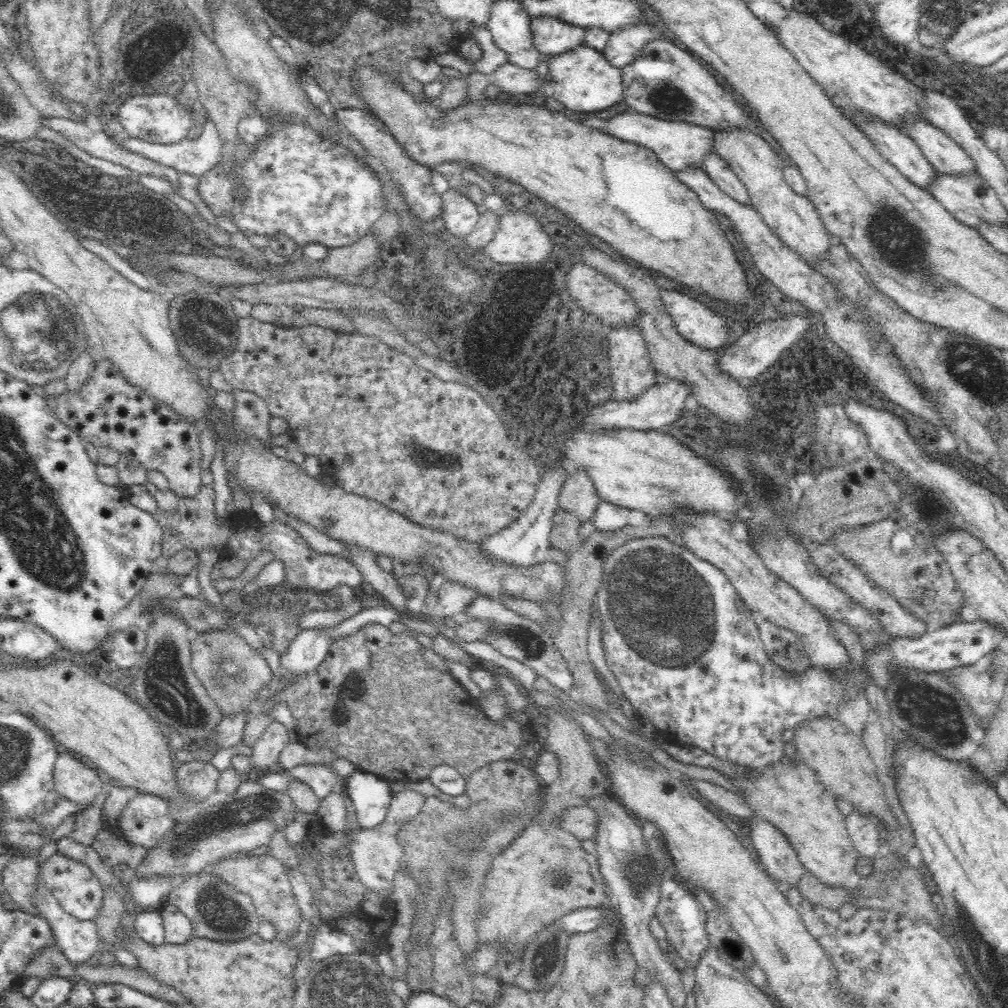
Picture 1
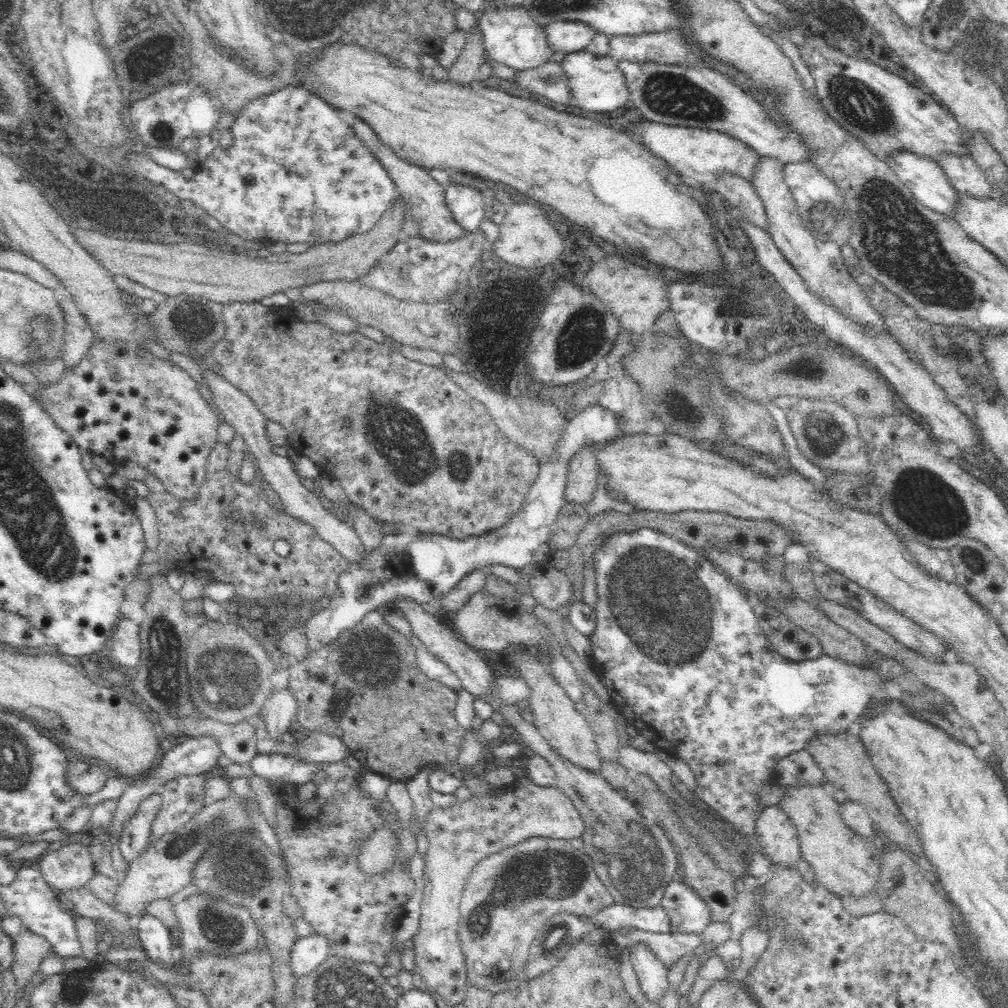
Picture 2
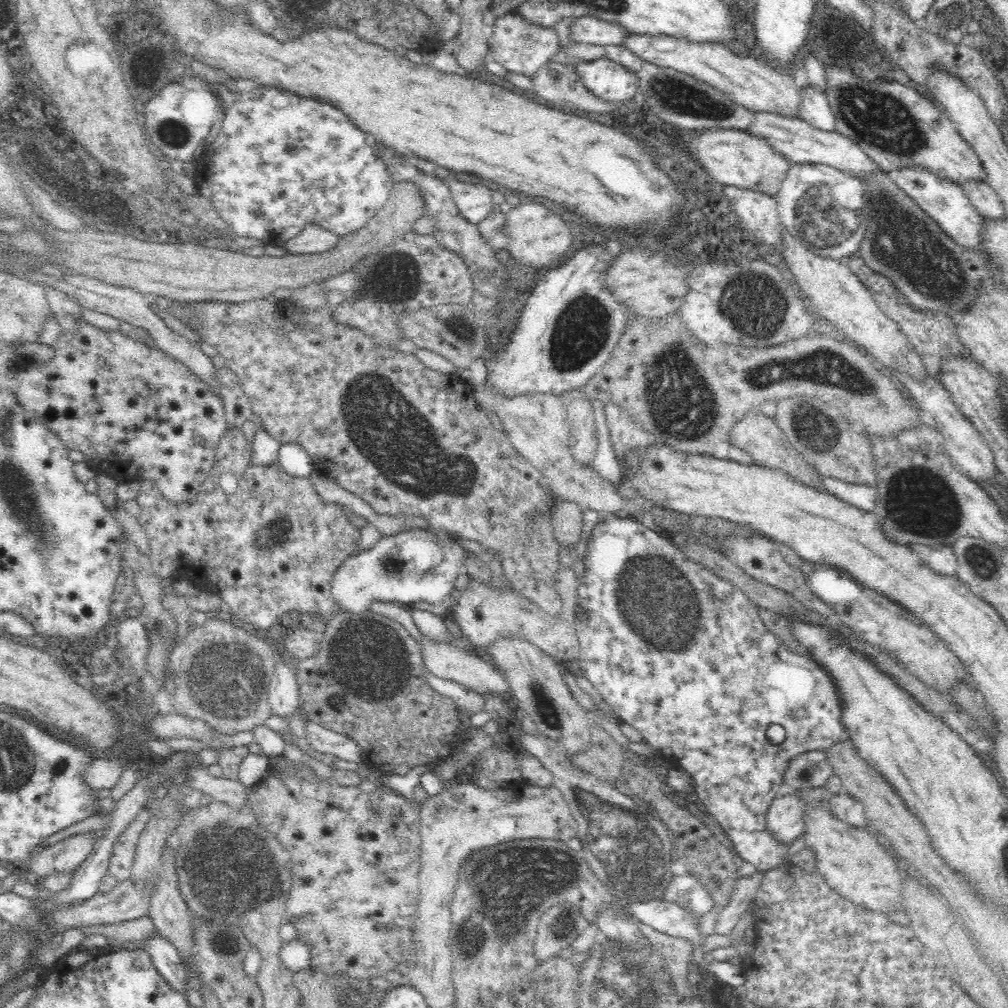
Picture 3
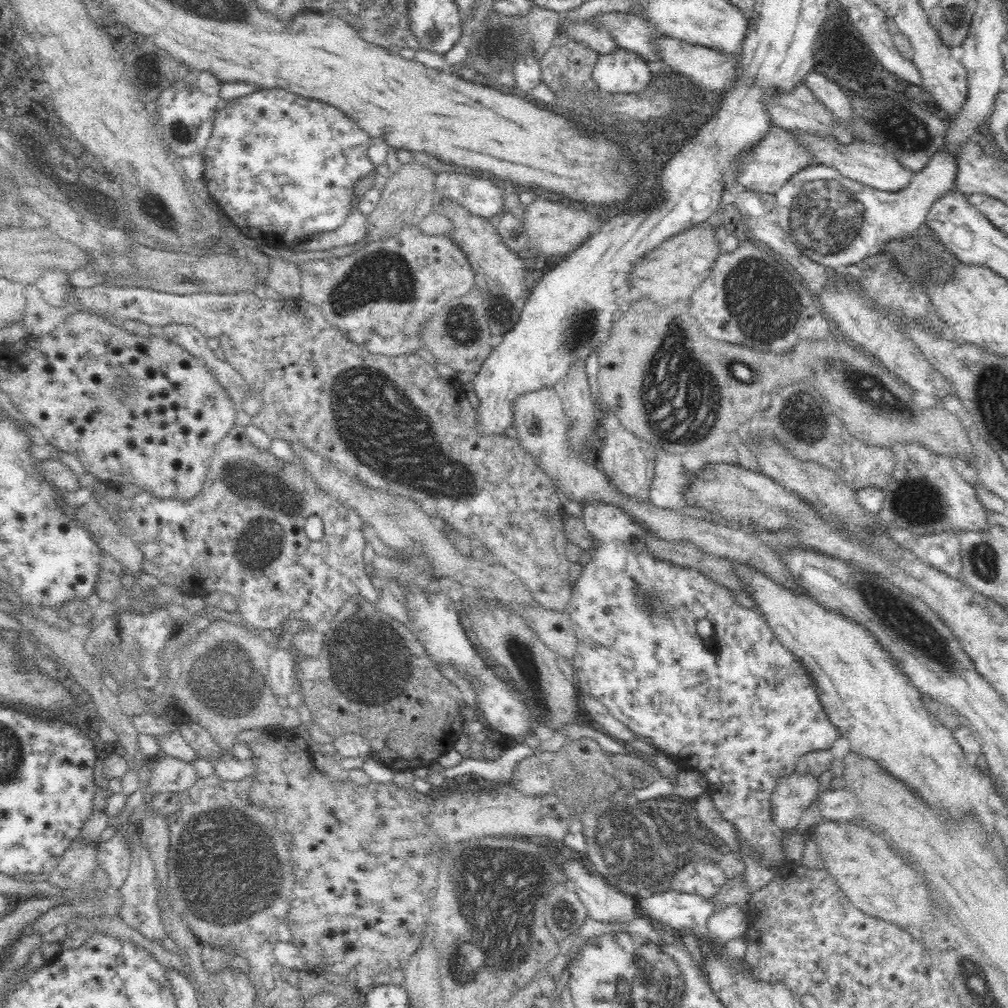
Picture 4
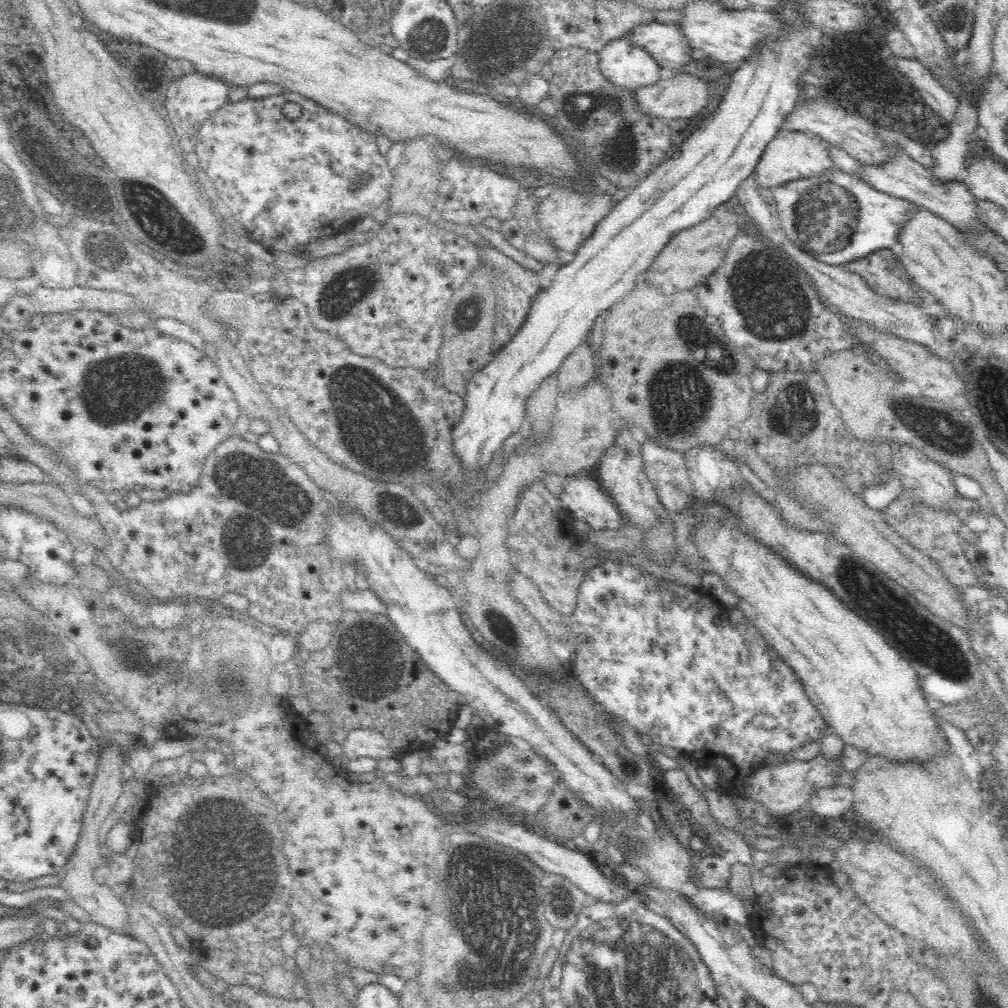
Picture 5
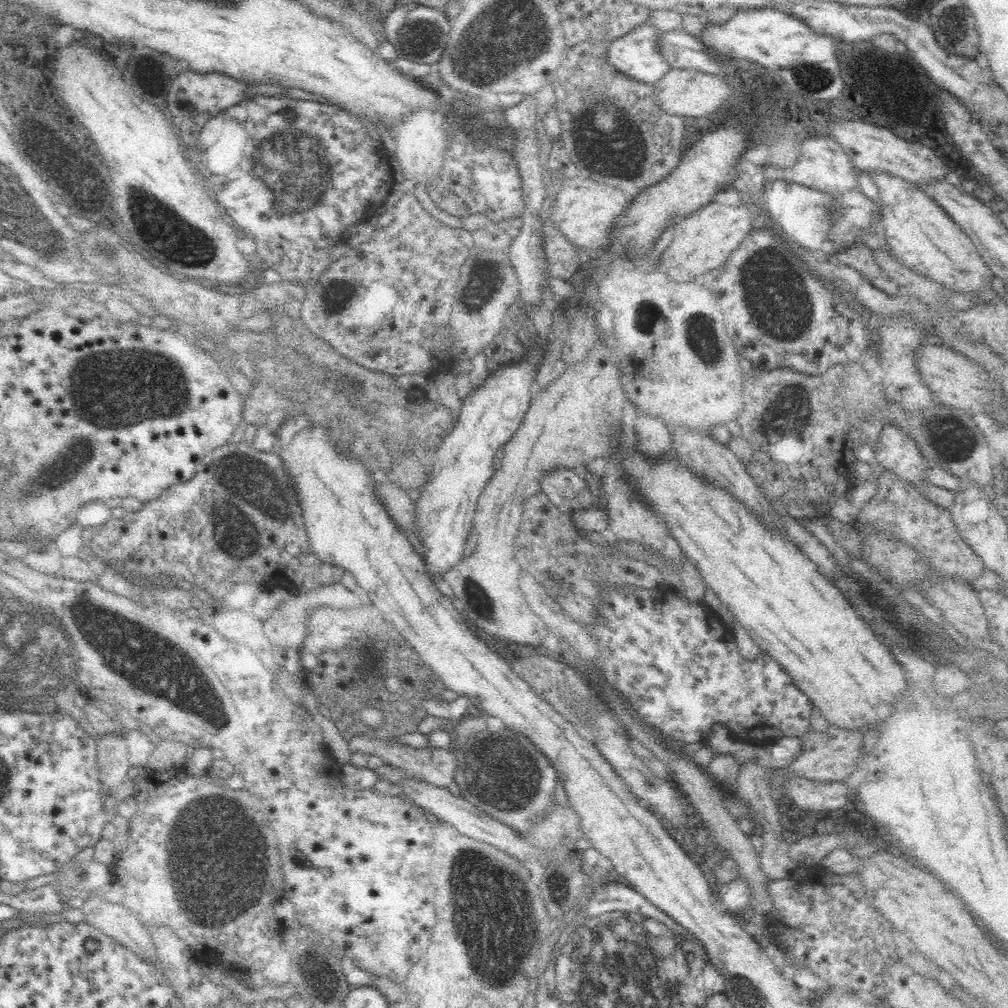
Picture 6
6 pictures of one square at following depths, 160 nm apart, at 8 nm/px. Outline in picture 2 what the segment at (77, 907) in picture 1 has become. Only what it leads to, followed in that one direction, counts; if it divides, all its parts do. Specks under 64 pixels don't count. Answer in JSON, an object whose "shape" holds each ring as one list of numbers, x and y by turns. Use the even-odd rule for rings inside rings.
{"shape":[[84,838,52,846,36,859,42,875,56,893,76,891,97,877,94,861]]}

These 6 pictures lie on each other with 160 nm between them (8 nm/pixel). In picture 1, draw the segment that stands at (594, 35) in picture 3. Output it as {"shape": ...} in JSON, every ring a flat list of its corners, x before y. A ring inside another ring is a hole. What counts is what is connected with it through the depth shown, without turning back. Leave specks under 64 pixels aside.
{"shape":[[536,17,530,20,532,43,542,56,562,54,585,42,584,27,574,26,554,17]]}

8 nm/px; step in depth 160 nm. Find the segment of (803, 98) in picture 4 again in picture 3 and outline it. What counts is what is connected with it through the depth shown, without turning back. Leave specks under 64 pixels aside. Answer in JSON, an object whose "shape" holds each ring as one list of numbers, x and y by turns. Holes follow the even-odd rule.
{"shape":[[628,34,622,45,632,49,634,54,638,57,651,62,658,66,673,68,692,75,694,78,708,83,708,85,718,89,720,93,724,93,734,101,734,103,745,107,748,111,756,112,774,112,775,114,785,115,791,117,795,112,799,111,801,102,801,88,798,88,794,83,794,77,788,74,781,74,772,66,768,66,766,58,763,54,759,57,754,55,737,54,733,48,728,47,725,43,711,43,692,41,684,37,670,36,670,35,647,35,647,34]]}

